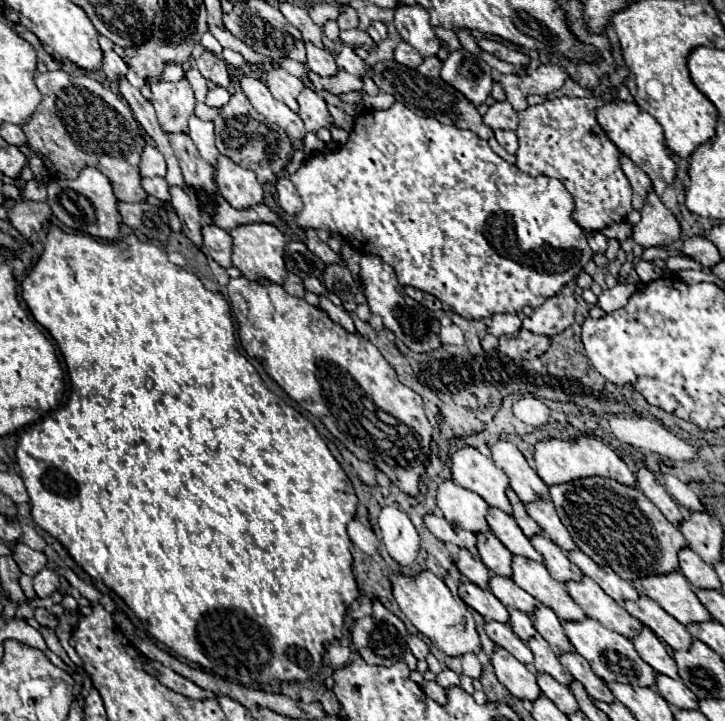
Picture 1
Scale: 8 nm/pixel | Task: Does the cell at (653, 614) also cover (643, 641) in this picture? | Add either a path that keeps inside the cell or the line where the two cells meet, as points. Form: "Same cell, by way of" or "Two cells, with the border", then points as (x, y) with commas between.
Two cells, with the border (643, 625), (648, 626), (671, 650)

